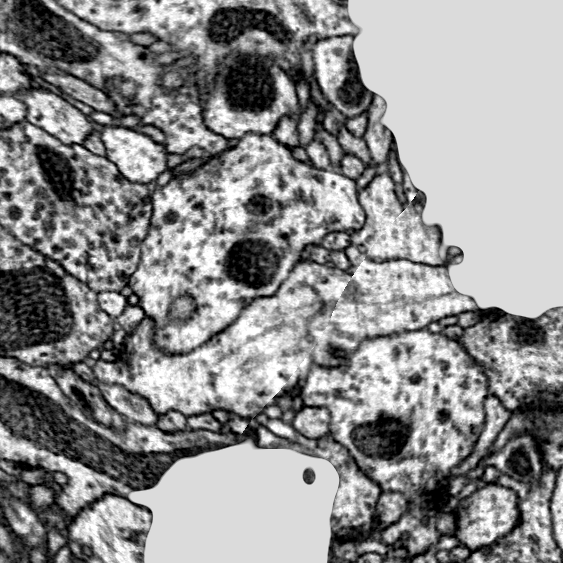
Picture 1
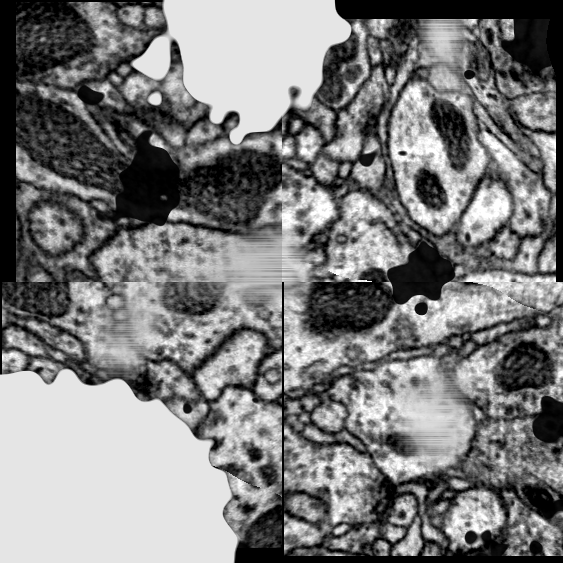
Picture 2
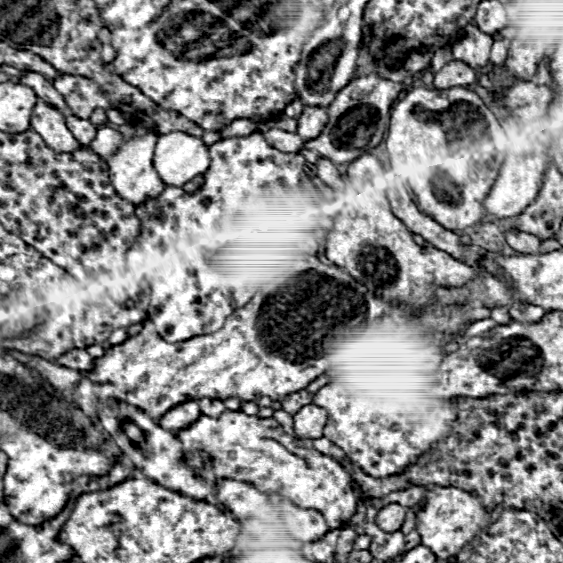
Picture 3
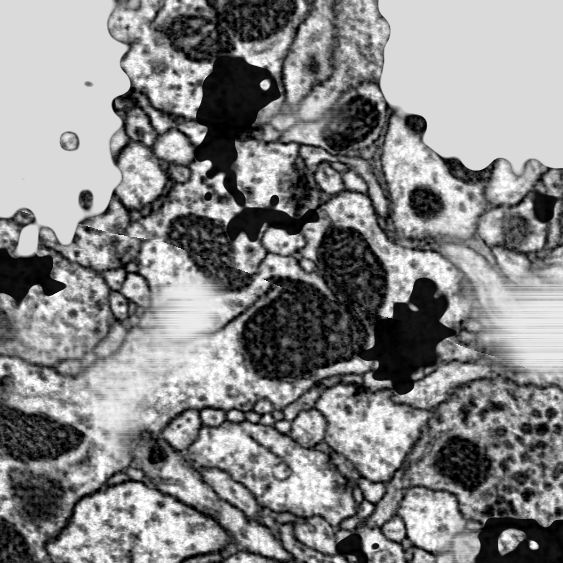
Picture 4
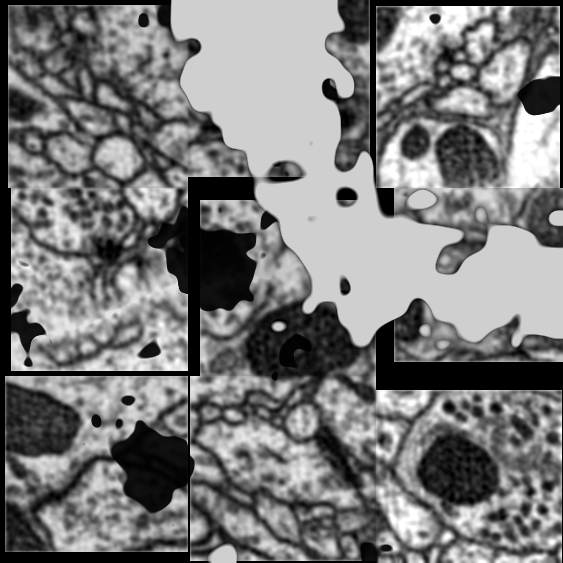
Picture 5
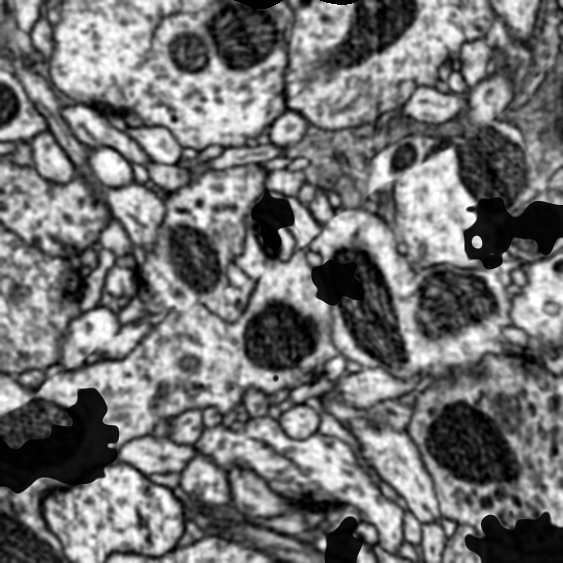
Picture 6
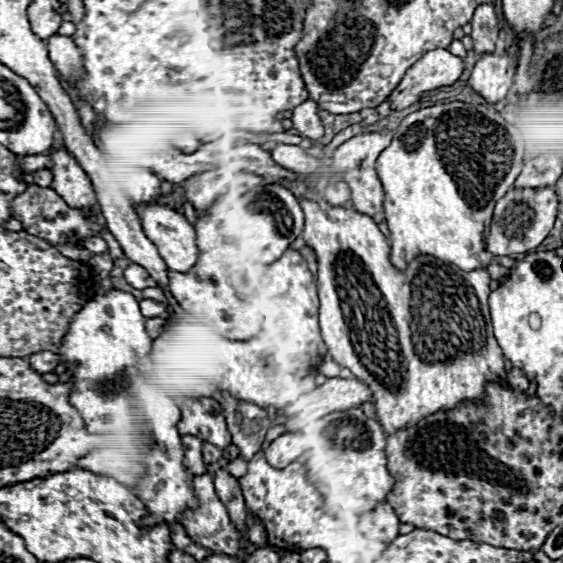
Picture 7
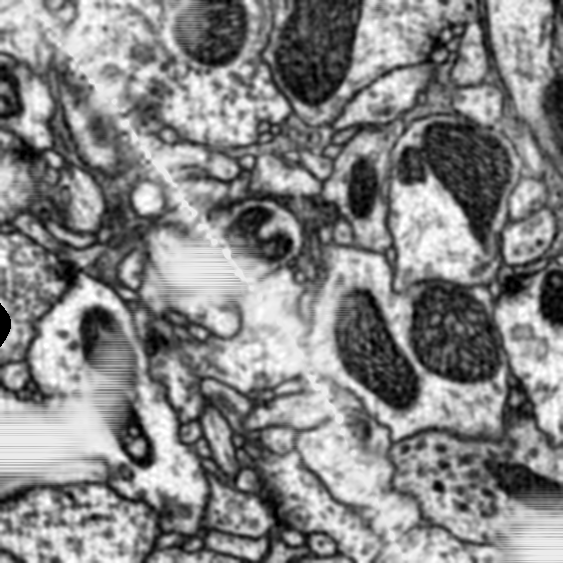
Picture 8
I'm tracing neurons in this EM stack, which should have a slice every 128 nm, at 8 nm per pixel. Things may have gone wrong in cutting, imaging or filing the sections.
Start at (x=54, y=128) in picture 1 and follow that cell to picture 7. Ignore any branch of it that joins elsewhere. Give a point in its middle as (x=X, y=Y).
(x=69, y=181)

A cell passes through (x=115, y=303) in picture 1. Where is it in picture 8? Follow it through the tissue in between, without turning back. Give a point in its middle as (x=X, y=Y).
(x=86, y=360)

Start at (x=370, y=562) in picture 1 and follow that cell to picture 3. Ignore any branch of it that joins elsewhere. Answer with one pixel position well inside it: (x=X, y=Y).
(x=358, y=557)

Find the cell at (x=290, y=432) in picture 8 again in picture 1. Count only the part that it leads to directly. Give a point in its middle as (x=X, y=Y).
(x=314, y=423)

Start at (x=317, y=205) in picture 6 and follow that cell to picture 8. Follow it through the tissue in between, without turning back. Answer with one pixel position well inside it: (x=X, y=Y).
(x=343, y=234)

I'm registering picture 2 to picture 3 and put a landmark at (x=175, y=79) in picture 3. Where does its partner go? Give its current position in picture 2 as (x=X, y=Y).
(x=168, y=339)

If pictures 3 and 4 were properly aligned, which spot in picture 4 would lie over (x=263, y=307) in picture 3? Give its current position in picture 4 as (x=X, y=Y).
(x=266, y=313)

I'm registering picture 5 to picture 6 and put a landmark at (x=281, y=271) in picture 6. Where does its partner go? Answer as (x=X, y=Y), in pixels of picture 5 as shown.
(x=293, y=290)

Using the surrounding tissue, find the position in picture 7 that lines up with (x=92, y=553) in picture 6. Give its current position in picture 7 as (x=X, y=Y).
(x=66, y=552)

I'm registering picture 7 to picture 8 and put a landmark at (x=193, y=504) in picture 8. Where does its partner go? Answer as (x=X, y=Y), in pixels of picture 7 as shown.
(x=189, y=519)

